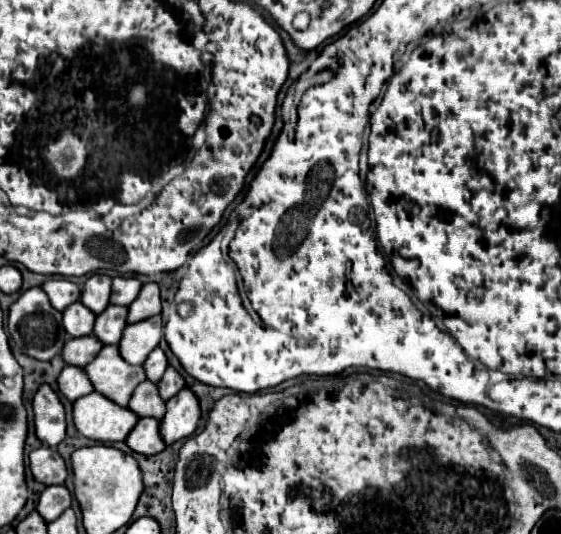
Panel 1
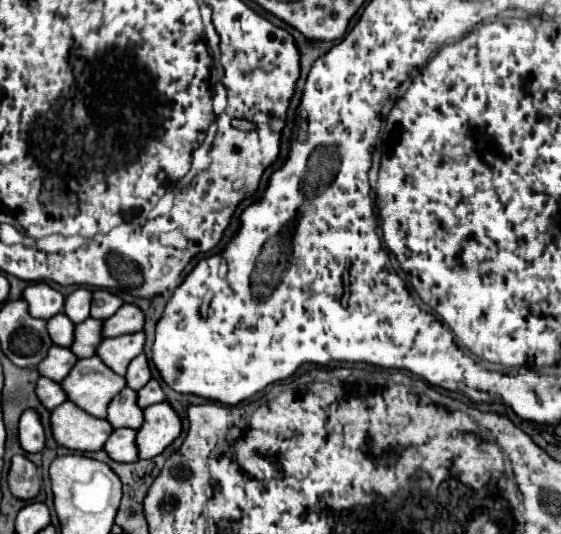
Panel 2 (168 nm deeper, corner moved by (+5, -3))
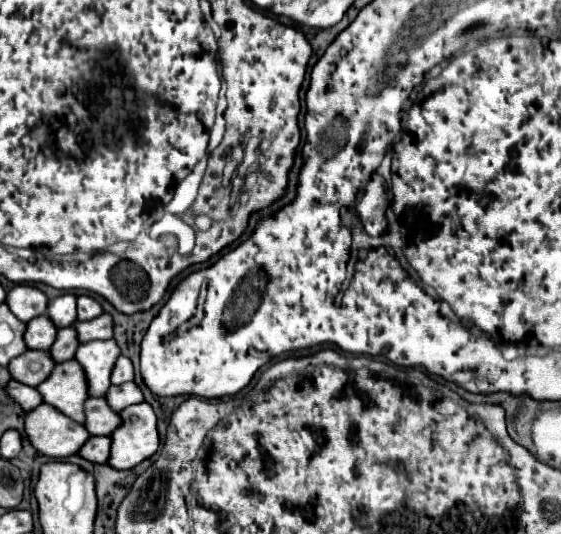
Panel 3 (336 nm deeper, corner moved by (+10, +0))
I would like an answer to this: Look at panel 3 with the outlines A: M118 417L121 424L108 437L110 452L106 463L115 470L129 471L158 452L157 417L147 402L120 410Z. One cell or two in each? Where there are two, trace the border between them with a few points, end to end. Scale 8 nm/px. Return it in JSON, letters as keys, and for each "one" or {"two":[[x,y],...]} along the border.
{"A":"one"}

